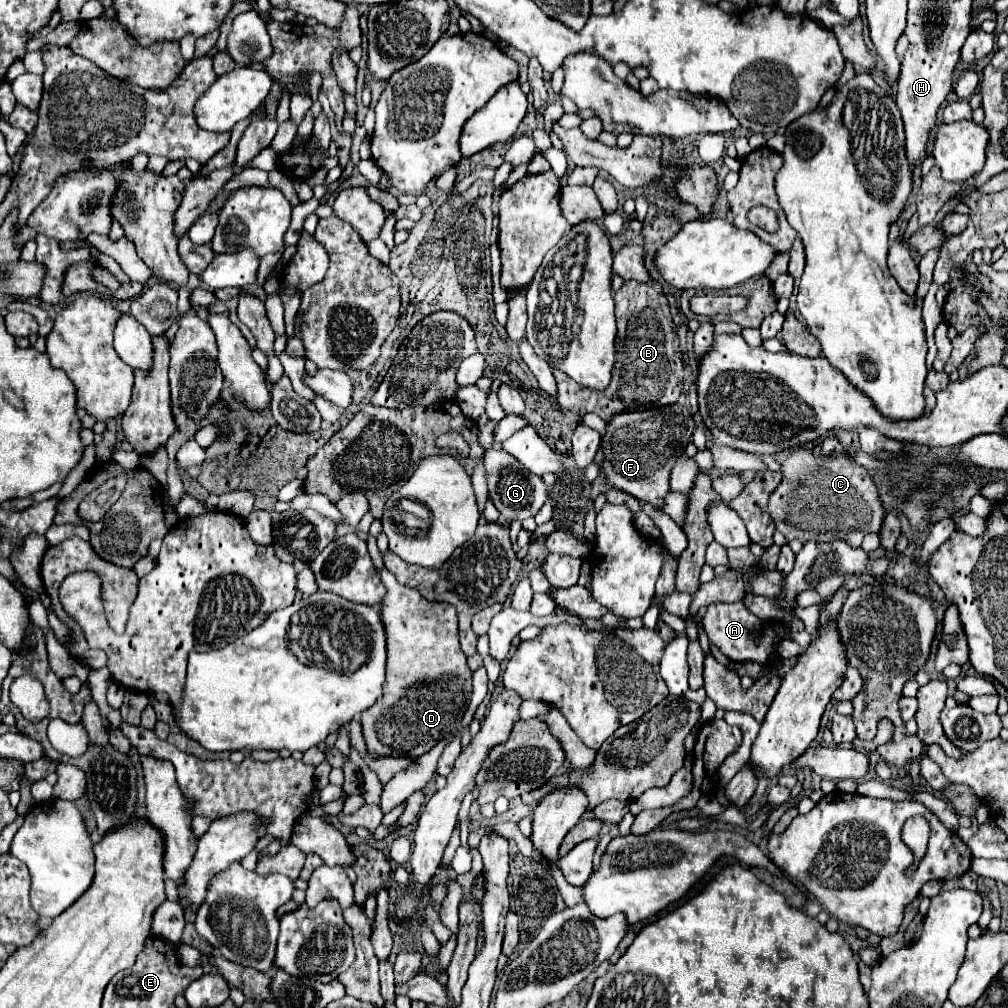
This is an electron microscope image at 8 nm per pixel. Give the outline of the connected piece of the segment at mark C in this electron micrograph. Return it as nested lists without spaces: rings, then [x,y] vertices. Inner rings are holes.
[[[798,447],[792,449],[790,455],[782,461],[782,483],[778,489],[770,495],[770,515],[782,533],[790,542],[793,539],[816,541],[816,543],[830,543],[836,539],[846,541],[850,547],[860,547],[866,533],[878,533],[882,525],[882,501],[878,497],[876,485],[870,477],[870,473],[864,467],[858,467],[852,459],[844,455],[832,455],[832,457],[816,457],[812,451]]]

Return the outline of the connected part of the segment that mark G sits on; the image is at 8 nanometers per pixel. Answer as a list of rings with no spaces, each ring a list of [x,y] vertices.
[[[500,447],[488,449],[484,453],[484,469],[486,469],[486,479],[488,479],[488,499],[494,503],[494,507],[500,511],[500,515],[506,521],[512,523],[512,521],[524,521],[528,517],[534,517],[546,503],[548,489],[542,477],[518,465],[518,459],[510,457],[510,453],[504,453],[504,449]]]

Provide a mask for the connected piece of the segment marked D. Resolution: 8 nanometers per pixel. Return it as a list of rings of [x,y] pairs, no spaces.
[[[380,571],[382,583],[386,585],[386,595],[380,607],[380,619],[386,631],[386,681],[382,697],[362,713],[362,735],[366,741],[366,751],[370,757],[394,757],[400,753],[404,757],[420,757],[428,753],[438,741],[450,735],[470,703],[472,695],[472,671],[466,665],[466,655],[458,643],[458,619],[456,609],[448,603],[434,603],[422,599],[422,595],[410,587],[404,587],[388,571]]]

